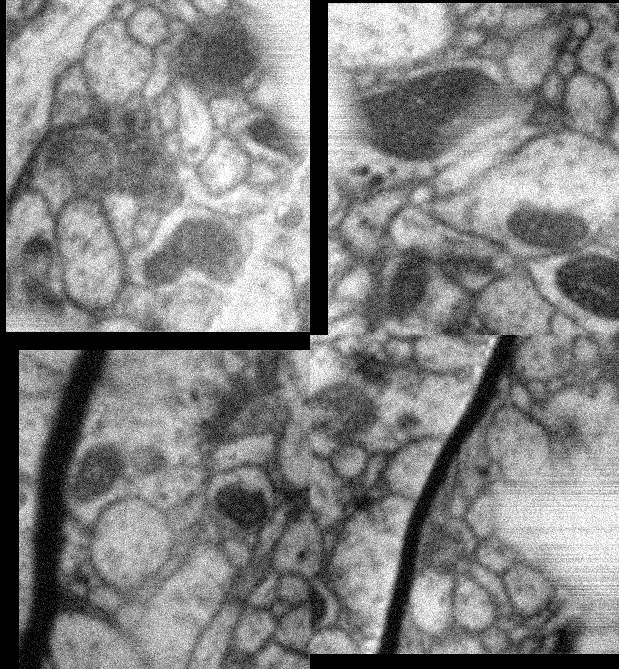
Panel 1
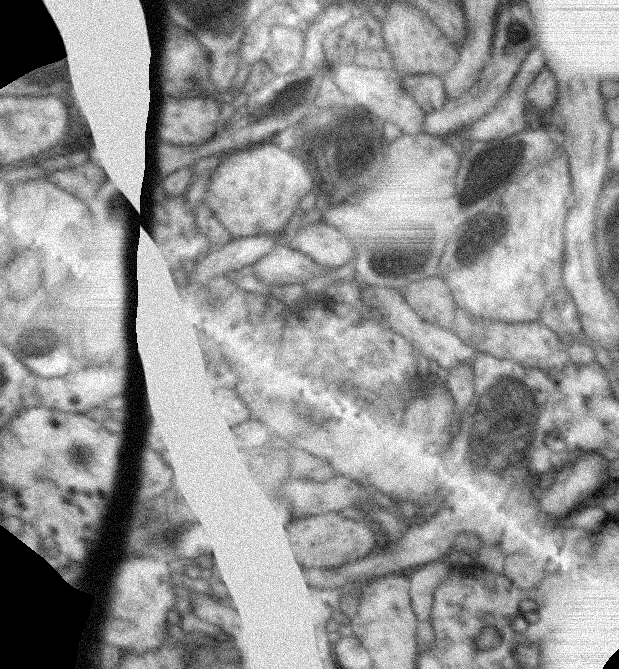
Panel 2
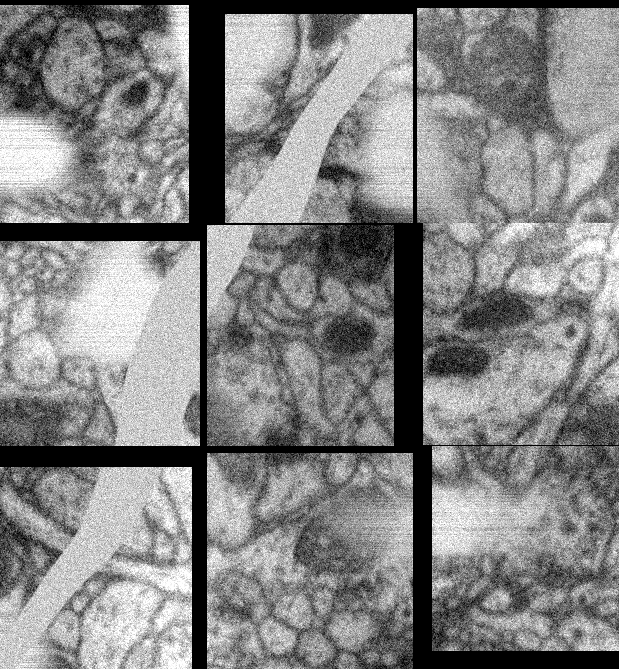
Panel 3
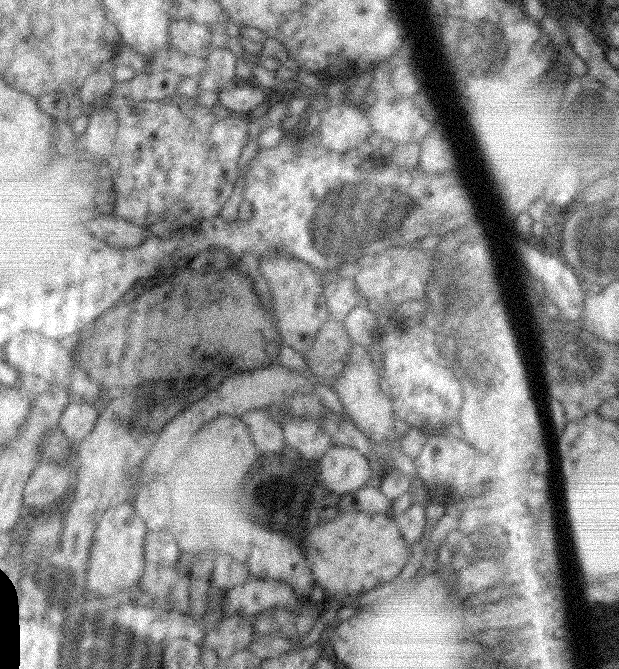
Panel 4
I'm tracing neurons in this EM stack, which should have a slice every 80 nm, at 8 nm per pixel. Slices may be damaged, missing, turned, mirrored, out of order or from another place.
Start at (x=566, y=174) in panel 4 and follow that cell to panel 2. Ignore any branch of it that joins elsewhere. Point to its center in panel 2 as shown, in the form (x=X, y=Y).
(x=353, y=657)

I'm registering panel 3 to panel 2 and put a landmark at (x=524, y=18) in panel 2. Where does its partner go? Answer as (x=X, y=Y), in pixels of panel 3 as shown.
(x=609, y=212)

